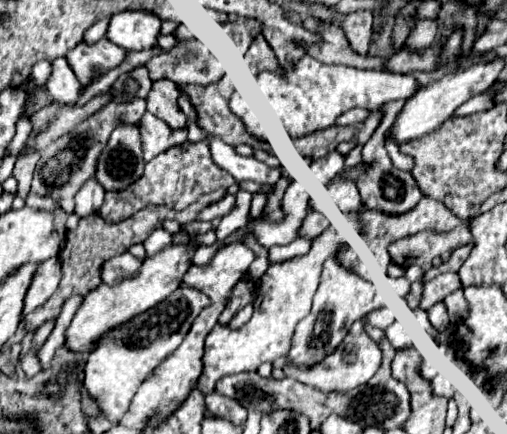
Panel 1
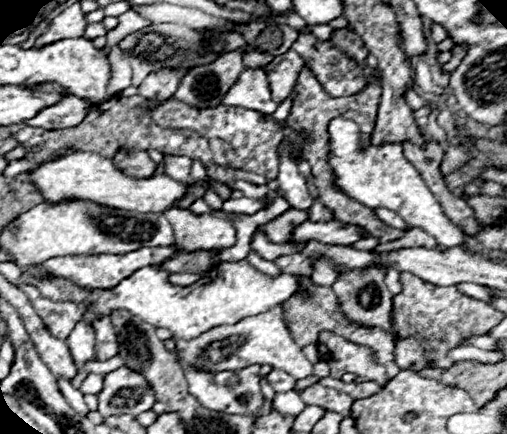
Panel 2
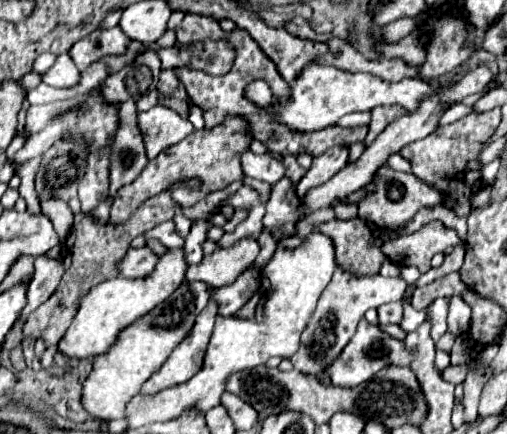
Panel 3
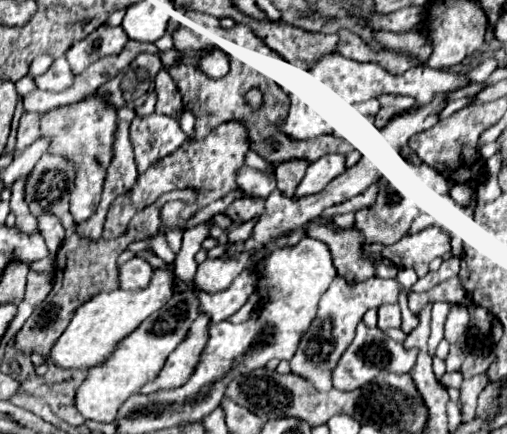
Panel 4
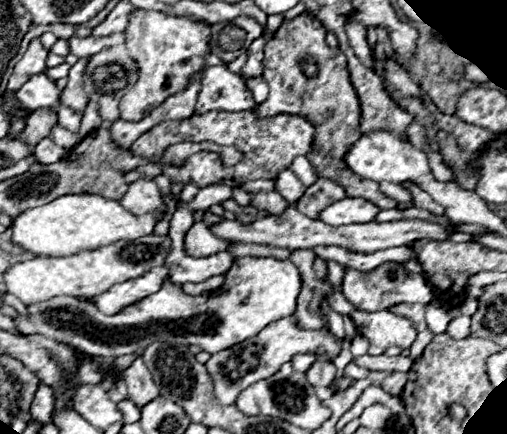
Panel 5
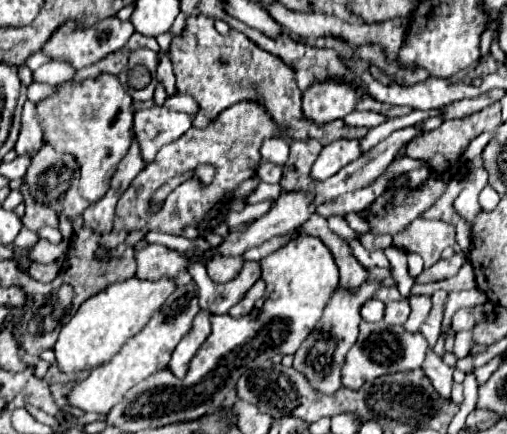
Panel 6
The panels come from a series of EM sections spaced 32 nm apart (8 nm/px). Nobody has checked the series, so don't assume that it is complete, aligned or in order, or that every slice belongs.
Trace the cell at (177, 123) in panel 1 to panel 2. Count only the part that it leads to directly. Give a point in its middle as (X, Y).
(282, 74)

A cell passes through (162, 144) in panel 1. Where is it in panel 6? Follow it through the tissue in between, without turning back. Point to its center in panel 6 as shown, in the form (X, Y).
(155, 129)

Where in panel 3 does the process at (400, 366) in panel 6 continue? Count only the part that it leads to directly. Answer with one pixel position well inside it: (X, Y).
(372, 349)

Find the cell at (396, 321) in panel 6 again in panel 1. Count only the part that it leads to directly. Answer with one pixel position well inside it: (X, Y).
(384, 318)

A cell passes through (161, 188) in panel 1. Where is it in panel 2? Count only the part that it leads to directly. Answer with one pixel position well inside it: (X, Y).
(240, 138)

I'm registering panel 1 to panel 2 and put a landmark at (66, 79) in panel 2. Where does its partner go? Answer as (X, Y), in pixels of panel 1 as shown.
(21, 256)

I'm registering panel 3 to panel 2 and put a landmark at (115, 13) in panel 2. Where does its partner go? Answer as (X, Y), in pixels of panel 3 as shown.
(11, 172)

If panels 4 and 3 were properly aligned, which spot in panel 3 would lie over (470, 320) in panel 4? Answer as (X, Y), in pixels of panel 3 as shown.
(475, 312)

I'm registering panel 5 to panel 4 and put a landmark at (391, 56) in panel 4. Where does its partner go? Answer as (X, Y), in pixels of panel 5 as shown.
(444, 161)

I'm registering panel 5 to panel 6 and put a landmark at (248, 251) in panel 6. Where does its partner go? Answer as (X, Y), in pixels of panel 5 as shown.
(231, 243)

